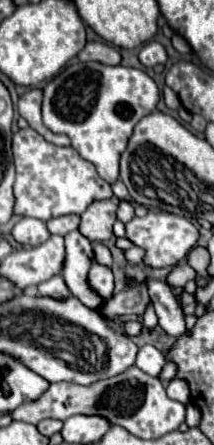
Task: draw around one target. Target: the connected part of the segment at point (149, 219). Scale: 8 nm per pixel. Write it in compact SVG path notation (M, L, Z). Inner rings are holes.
M148 212L142 218L134 216L130 222L126 222L126 238L134 246L144 250L144 264L146 266L150 266L150 268L172 268L182 258L186 258L188 252L196 246L198 230L184 216L166 214L166 212Z

